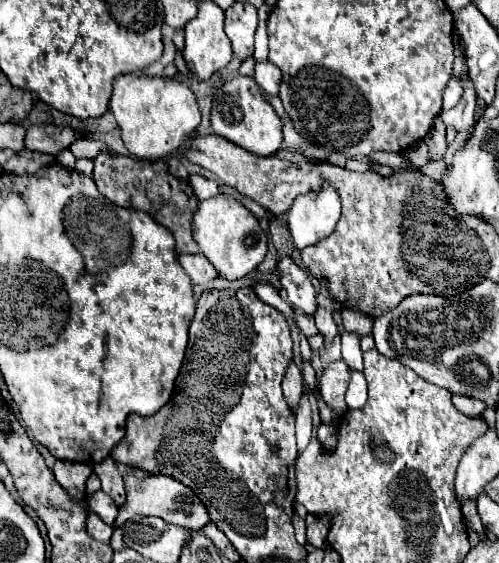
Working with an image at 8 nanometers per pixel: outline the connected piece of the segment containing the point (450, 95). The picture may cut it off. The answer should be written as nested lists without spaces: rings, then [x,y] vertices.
[[[452,76],[452,78],[450,78],[450,82],[448,82],[448,86],[446,86],[446,92],[444,92],[444,106],[442,106],[442,110],[454,108],[454,106],[460,102],[462,94],[464,94],[462,80],[460,80],[460,78],[456,78],[456,76]]]

